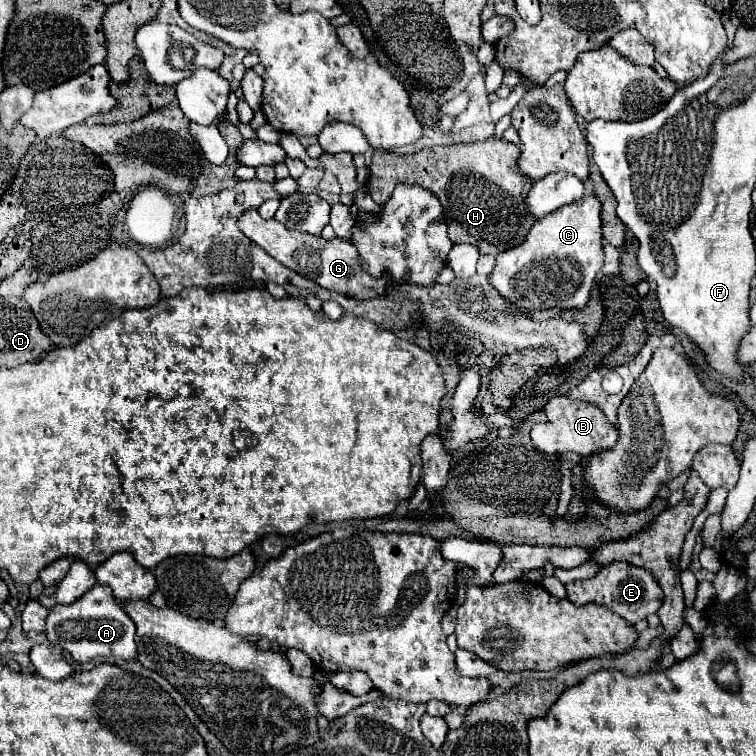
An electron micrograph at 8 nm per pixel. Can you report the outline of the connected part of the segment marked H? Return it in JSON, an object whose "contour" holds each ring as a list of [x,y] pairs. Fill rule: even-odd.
{"contour":[[[488,139],[482,143],[466,143],[466,145],[452,145],[452,147],[430,147],[412,155],[398,155],[392,151],[374,151],[372,163],[368,167],[370,177],[366,183],[366,193],[374,199],[376,205],[384,205],[390,199],[396,185],[400,183],[422,185],[424,189],[434,193],[438,201],[442,203],[442,213],[444,213],[444,221],[448,225],[452,243],[470,243],[478,247],[480,253],[498,255],[506,249],[520,245],[528,229],[536,221],[536,217],[526,207],[526,193],[532,189],[532,181],[520,173],[518,157],[520,157],[520,147],[504,139]]]}

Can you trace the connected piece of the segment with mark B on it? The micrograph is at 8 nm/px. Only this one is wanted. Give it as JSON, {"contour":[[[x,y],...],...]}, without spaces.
{"contour":[[[552,397],[544,407],[548,421],[535,424],[530,437],[536,447],[540,447],[544,453],[559,455],[566,452],[573,452],[581,456],[589,456],[598,449],[612,447],[618,441],[616,427],[602,415],[602,411],[596,405],[584,405],[584,401],[572,401],[568,397]]]}

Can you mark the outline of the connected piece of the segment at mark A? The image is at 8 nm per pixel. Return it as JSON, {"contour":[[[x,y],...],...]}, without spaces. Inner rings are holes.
{"contour":[[[94,585],[86,597],[74,601],[74,605],[54,605],[46,619],[46,637],[52,645],[70,651],[72,657],[80,663],[92,661],[96,657],[118,657],[118,659],[134,659],[136,643],[134,643],[136,625],[124,613],[122,605],[114,601],[110,587]]]}

